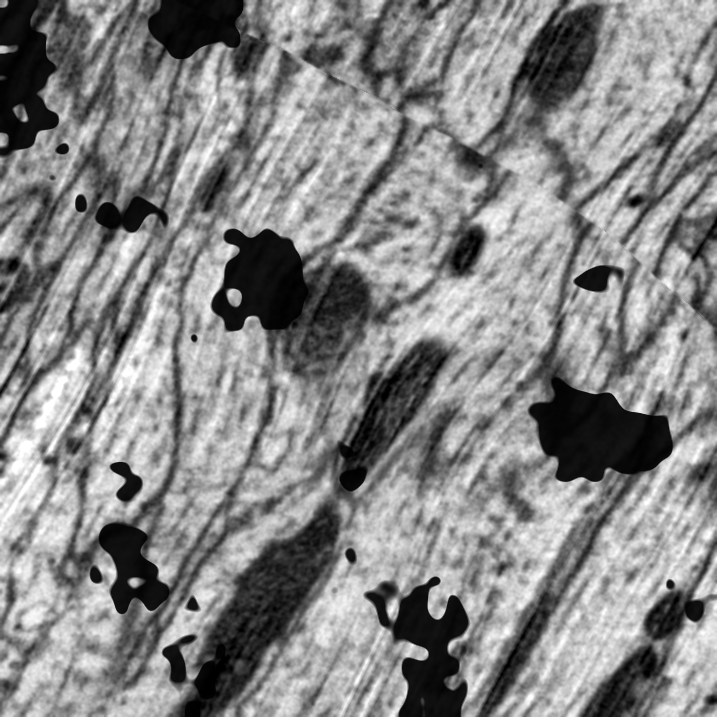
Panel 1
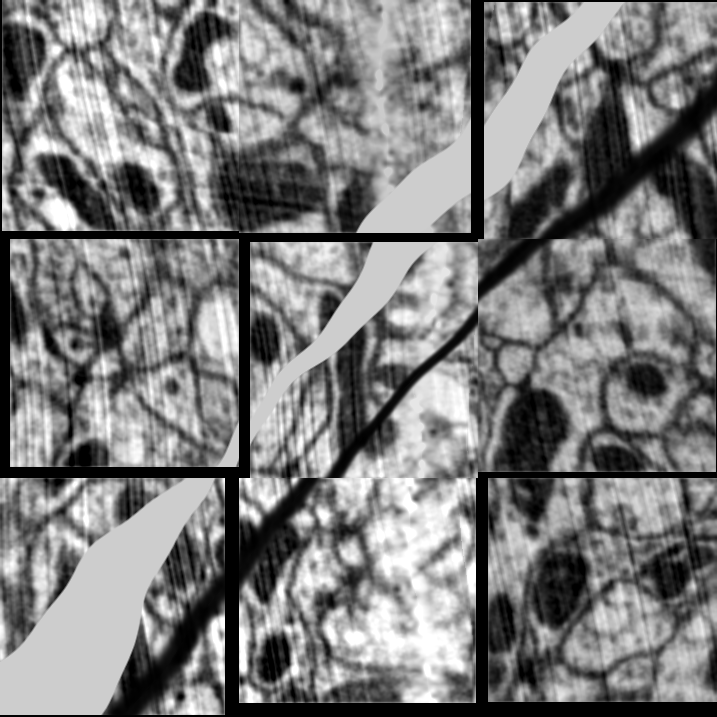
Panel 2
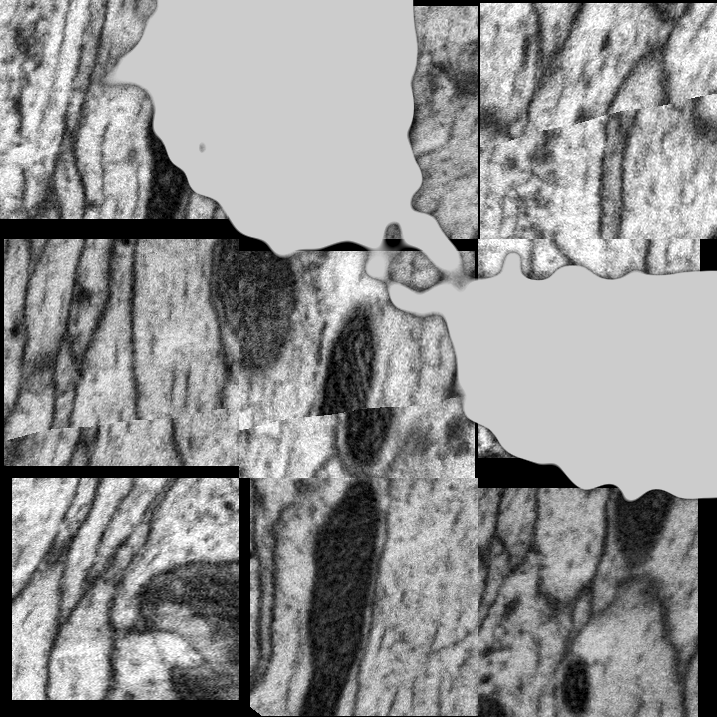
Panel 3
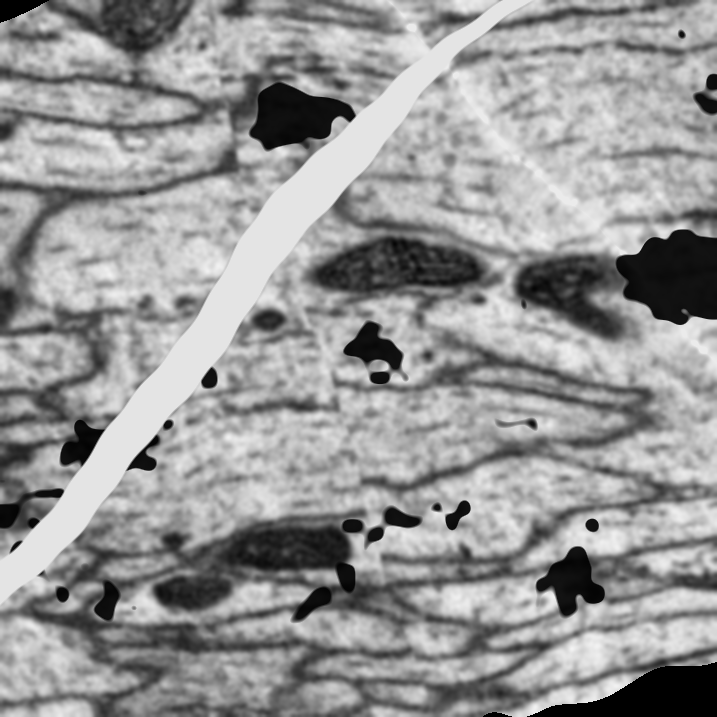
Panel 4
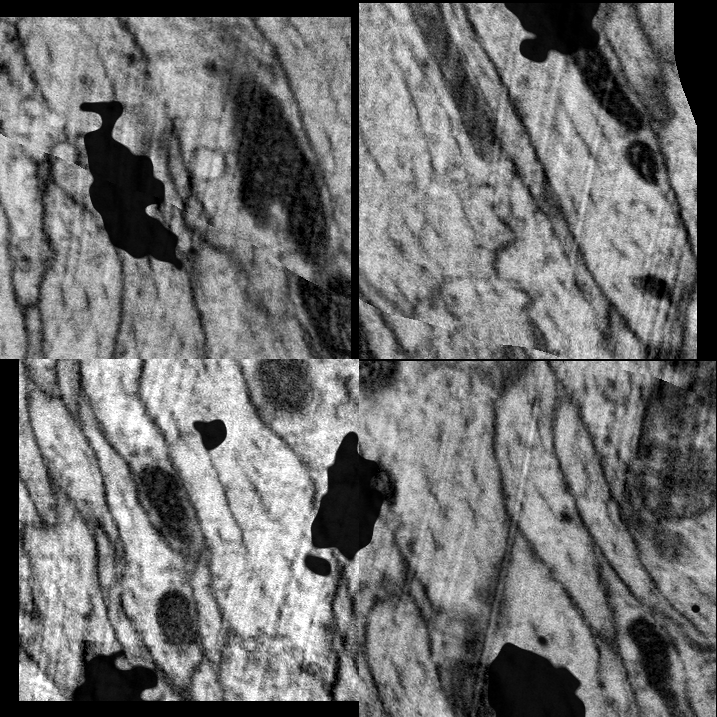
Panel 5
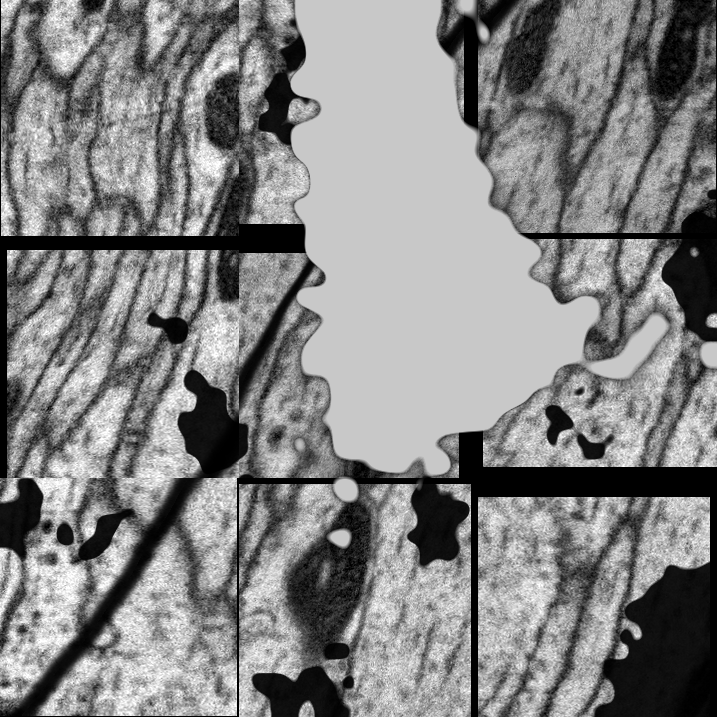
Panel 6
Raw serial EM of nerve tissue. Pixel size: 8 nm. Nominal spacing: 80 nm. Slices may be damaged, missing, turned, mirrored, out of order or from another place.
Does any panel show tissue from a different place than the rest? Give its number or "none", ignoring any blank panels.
2

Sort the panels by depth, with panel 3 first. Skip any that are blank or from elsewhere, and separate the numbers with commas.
3, 1, 5, 6, 4

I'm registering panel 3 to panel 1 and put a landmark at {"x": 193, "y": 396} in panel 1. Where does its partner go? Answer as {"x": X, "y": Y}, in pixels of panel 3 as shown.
{"x": 155, "y": 373}

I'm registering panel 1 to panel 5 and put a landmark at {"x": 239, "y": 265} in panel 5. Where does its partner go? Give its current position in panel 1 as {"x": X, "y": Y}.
{"x": 298, "y": 467}

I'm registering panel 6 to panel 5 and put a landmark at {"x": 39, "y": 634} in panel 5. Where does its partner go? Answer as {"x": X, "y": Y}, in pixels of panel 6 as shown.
{"x": 86, "y": 119}

